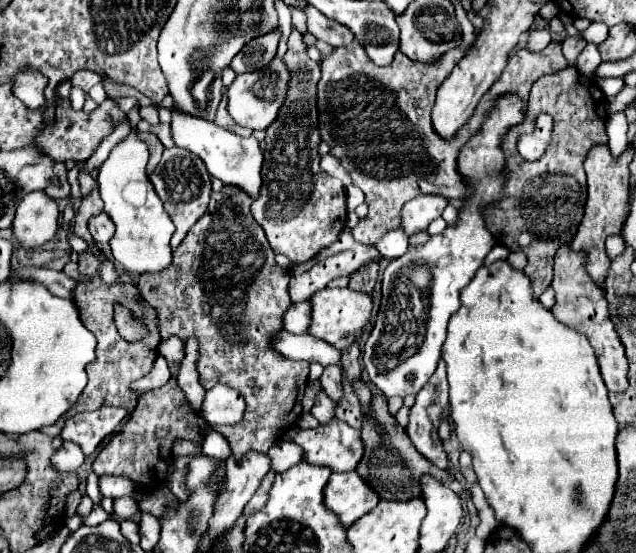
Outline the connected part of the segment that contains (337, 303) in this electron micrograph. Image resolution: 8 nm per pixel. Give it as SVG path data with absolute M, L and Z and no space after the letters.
M329 287L321 289L319 293L315 293L309 299L309 303L311 303L311 325L309 325L307 333L311 333L317 339L327 341L335 349L343 349L349 343L353 343L353 339L361 337L361 331L369 323L371 309L373 309L371 295L351 291L349 287L345 287L345 289L329 289Z

